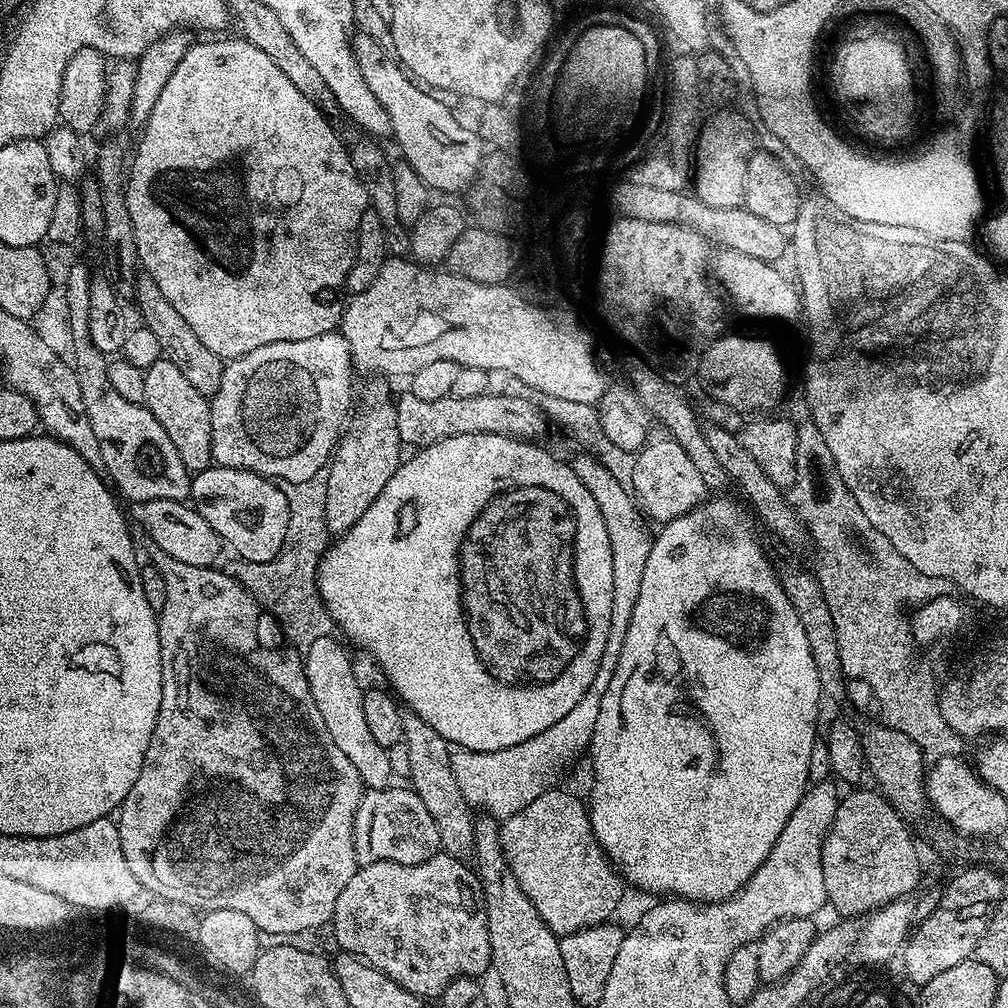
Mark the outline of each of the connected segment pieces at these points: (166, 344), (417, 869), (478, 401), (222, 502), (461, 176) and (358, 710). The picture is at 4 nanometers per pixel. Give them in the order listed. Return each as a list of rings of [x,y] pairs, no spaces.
[[[146,274],[137,275],[134,281],[135,300],[137,306],[140,307],[140,316],[144,319],[141,320],[143,327],[150,329],[158,337],[158,346],[163,359],[174,362],[178,366],[178,370],[182,370],[182,375],[190,381],[190,386],[194,386],[194,390],[198,390],[198,394],[212,397],[222,382],[225,361],[221,360],[218,354],[214,354],[214,350],[209,350],[199,340],[198,334],[194,334],[194,330],[190,330],[189,324],[182,319],[182,314],[178,314],[178,310],[174,310],[174,306],[170,306],[170,302],[166,302],[166,298],[158,287],[158,282],[154,282],[154,278],[150,278]]]
[[[438,854],[434,858],[430,858],[421,864],[399,864],[398,862],[374,862],[357,867],[354,878],[350,878],[350,882],[346,882],[346,886],[342,889],[342,894],[338,894],[338,906],[334,906],[334,914],[330,921],[330,929],[336,935],[336,940],[341,945],[343,951],[349,952],[352,956],[359,956],[368,964],[373,964],[378,970],[382,970],[390,978],[394,978],[394,982],[398,982],[398,986],[402,986],[406,990],[410,990],[410,994],[421,998],[438,998],[446,990],[446,986],[450,986],[452,980],[458,979],[460,976],[471,976],[473,978],[483,977],[484,971],[489,971],[492,962],[492,951],[490,950],[490,930],[486,922],[486,914],[484,913],[484,901],[481,893],[478,891],[477,885],[472,884],[468,879],[474,876],[473,869],[467,863],[455,860],[454,857],[447,854]]]
[[[411,390],[404,396],[397,395],[394,403],[398,418],[398,434],[401,445],[413,444],[413,449],[419,450],[434,442],[442,442],[442,438],[454,438],[458,434],[498,434],[510,436],[514,440],[531,441],[540,438],[546,425],[546,417],[539,407],[520,396],[492,396],[485,394],[478,398],[438,398],[438,402],[422,402],[422,398],[414,398]]]
[[[207,468],[202,470],[198,476],[199,478],[192,481],[190,497],[190,503],[196,509],[196,513],[202,518],[206,518],[206,522],[210,522],[210,526],[219,534],[221,541],[227,547],[229,544],[240,555],[241,561],[250,564],[265,564],[273,560],[282,550],[282,542],[286,538],[286,526],[290,522],[290,506],[286,502],[283,487],[267,476],[260,476],[256,472],[247,472],[241,468],[220,468],[216,471]]]
[[[359,31],[351,37],[351,42],[352,57],[358,64],[358,74],[362,74],[362,82],[366,82],[370,94],[374,94],[382,110],[386,110],[392,127],[390,136],[391,139],[396,139],[396,144],[404,155],[401,156],[403,163],[409,164],[414,174],[418,174],[418,178],[422,178],[422,182],[426,182],[433,193],[463,193],[480,168],[482,141],[479,135],[473,129],[471,132],[470,129],[463,128],[456,121],[455,114],[440,101],[443,99],[425,90],[404,72],[381,43]]]
[[[335,635],[318,638],[315,642],[310,642],[310,646],[303,653],[304,673],[310,698],[314,706],[318,706],[318,714],[322,714],[322,722],[326,722],[326,730],[330,730],[330,738],[334,738],[338,750],[342,750],[342,754],[350,758],[354,770],[358,770],[365,789],[389,787],[393,783],[389,749],[378,746],[378,742],[370,734],[362,711],[365,689],[360,688],[356,668],[352,665],[347,650],[343,648],[345,645],[336,639]]]

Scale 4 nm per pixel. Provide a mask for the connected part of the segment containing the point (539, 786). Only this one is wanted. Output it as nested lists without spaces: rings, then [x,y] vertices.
[[[577,454],[570,460],[574,474],[590,490],[590,498],[602,510],[602,522],[606,522],[606,534],[610,538],[610,558],[614,562],[614,598],[610,606],[610,634],[606,634],[606,650],[602,650],[602,662],[598,662],[598,674],[594,674],[594,682],[586,694],[582,694],[578,706],[554,722],[542,734],[534,734],[534,738],[526,738],[526,742],[518,742],[518,746],[506,746],[506,750],[490,750],[489,752],[470,752],[456,750],[452,752],[452,769],[454,778],[458,778],[458,786],[466,802],[481,813],[504,821],[506,817],[518,814],[522,806],[530,806],[538,794],[557,787],[560,775],[579,758],[589,751],[594,734],[594,725],[598,722],[598,713],[602,711],[602,698],[606,698],[606,690],[610,690],[610,678],[614,678],[614,670],[618,666],[618,658],[622,654],[622,642],[626,642],[626,630],[630,630],[630,614],[634,614],[634,602],[638,602],[638,590],[642,587],[642,574],[646,570],[646,558],[650,558],[653,529],[649,521],[636,503],[633,493],[622,490],[622,485],[592,456]]]

